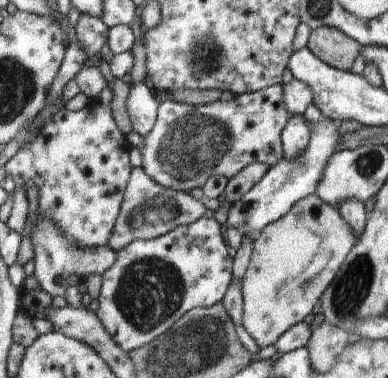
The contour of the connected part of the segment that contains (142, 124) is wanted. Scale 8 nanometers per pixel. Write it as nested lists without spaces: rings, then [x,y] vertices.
[[[131,83],[126,111],[128,111],[133,131],[146,137],[156,123],[159,102],[160,97],[148,83]]]

